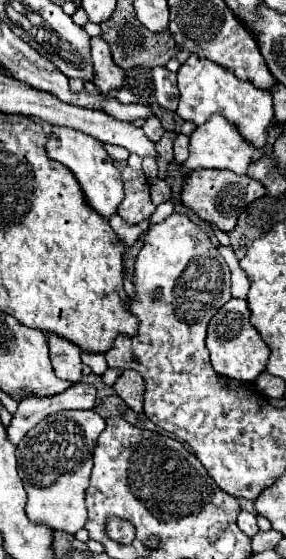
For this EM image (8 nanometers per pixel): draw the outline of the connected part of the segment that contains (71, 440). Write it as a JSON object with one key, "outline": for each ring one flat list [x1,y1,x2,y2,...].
{"outline":[[64,410,48,416,42,424,32,428,16,446,18,456,18,474,24,482,24,490,28,494,26,514,34,524,46,524,52,530,64,530,76,534,86,524,86,504,84,492,90,484,92,472,92,450,96,446,98,436,104,432,106,422,94,410]]}

